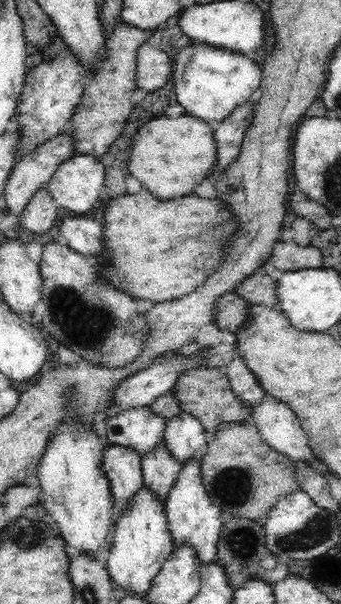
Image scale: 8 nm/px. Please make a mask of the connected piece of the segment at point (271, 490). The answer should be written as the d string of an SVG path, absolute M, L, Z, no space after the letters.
M227 422L219 426L215 439L208 443L207 453L201 458L201 472L207 494L222 509L224 522L231 517L263 520L281 496L300 488L294 464L261 438L256 424Z

